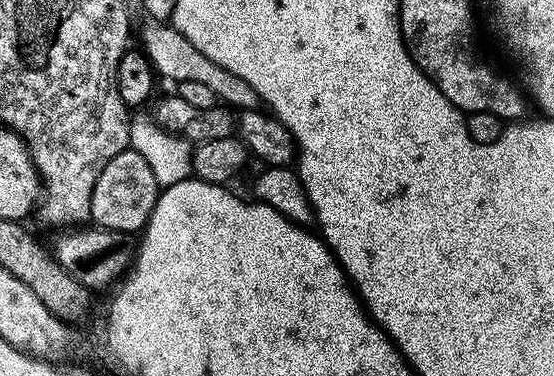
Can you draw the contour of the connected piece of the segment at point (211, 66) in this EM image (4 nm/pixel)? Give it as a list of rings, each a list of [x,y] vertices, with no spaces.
[[[148,19],[146,23],[141,50],[146,53],[152,67],[162,79],[164,76],[165,79],[172,80],[172,85],[175,86],[181,82],[197,82],[200,86],[213,90],[216,101],[223,103],[224,100],[225,103],[232,104],[235,110],[255,110],[260,107],[257,90],[253,90],[253,86],[249,86],[245,78],[237,78],[237,74],[229,74],[225,66],[217,66],[217,62],[205,58],[205,54],[201,54],[201,50],[197,50],[197,46],[193,46],[193,42],[185,38],[185,34],[176,30],[174,23],[152,19]]]

